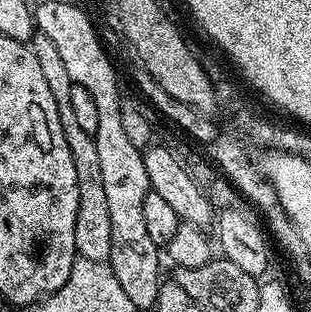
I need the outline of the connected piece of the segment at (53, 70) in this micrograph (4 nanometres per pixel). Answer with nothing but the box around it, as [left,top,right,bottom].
[32,32,112,262]

